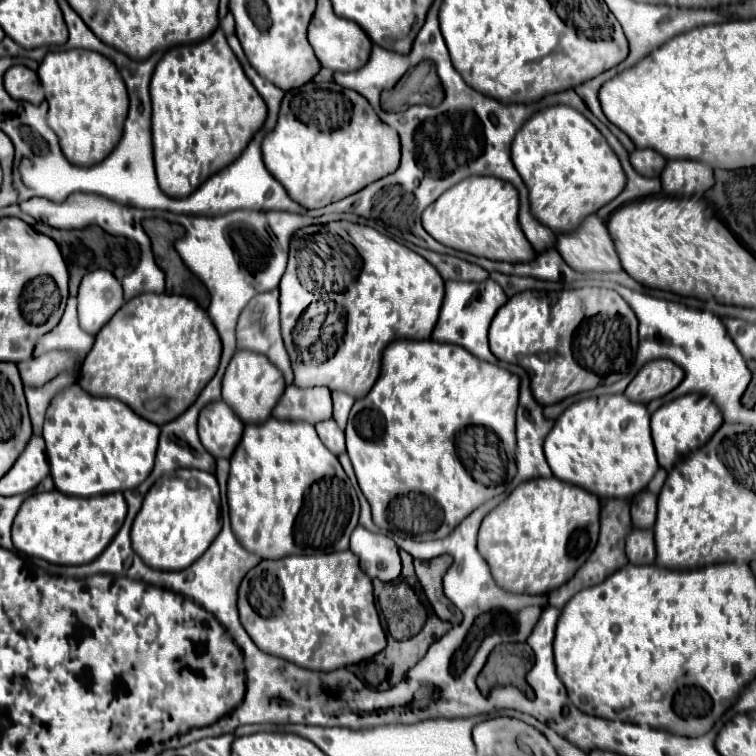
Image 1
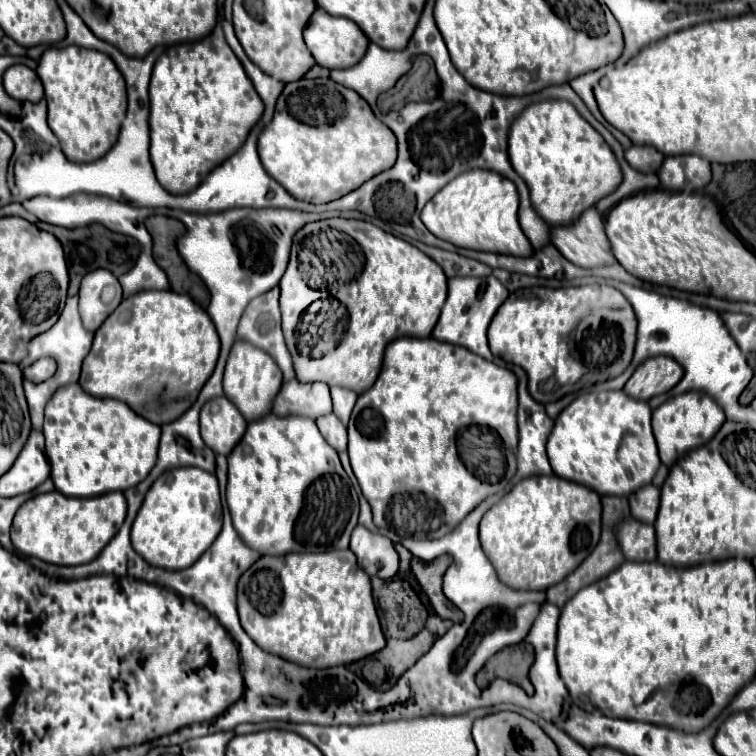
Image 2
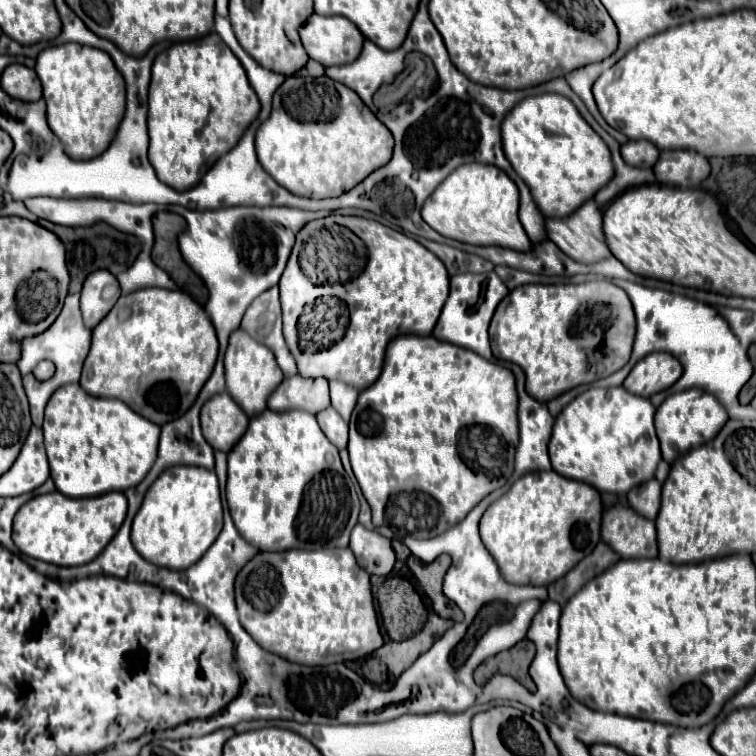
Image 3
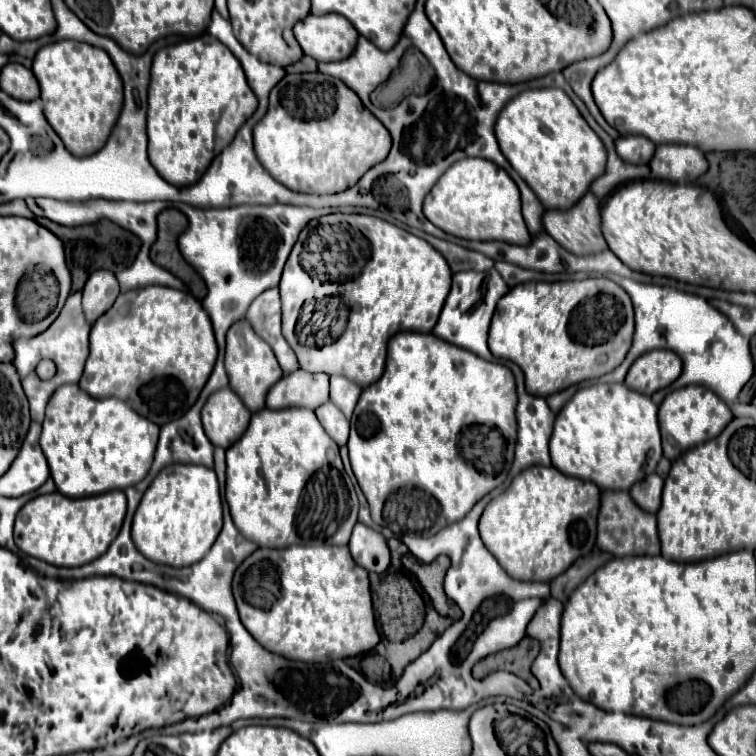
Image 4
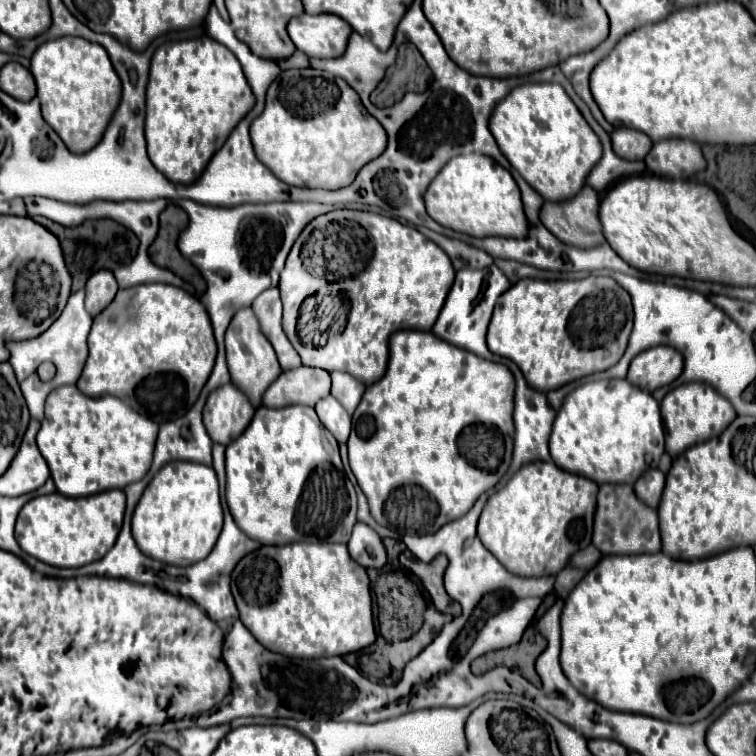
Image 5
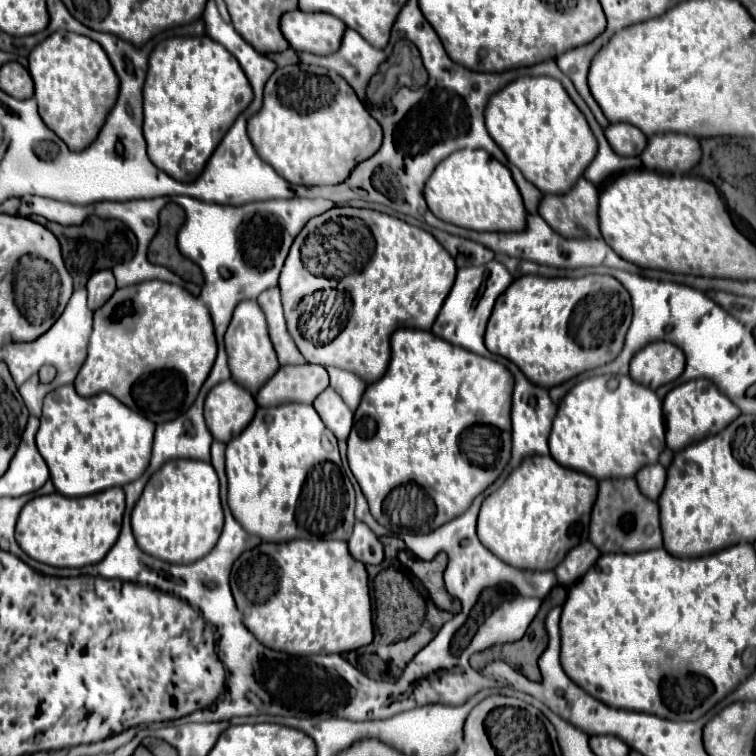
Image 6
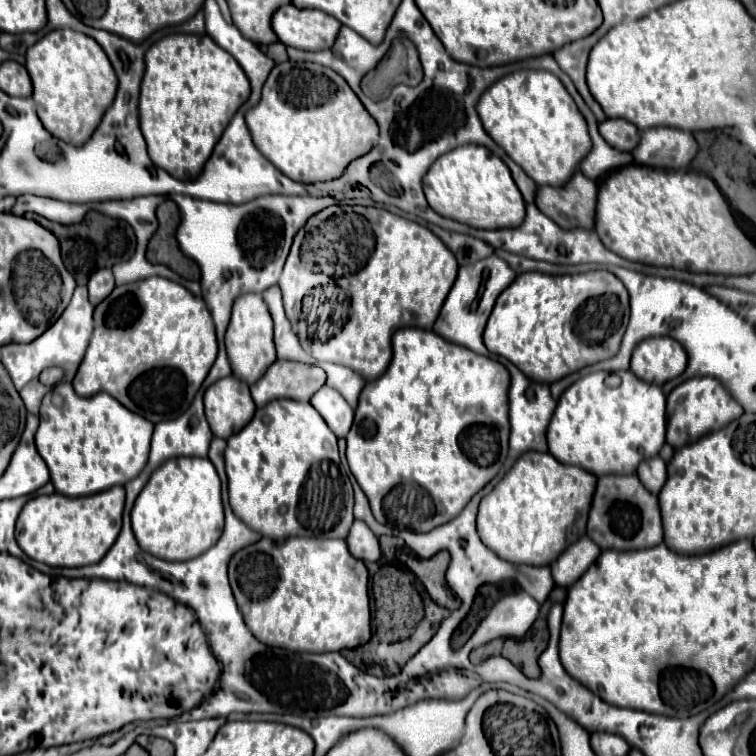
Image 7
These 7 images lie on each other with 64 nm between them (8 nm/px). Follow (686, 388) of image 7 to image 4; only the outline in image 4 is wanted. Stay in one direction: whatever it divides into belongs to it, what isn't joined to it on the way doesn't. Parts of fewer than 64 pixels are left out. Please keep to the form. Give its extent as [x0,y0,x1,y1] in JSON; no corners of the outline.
[658,384,732,460]

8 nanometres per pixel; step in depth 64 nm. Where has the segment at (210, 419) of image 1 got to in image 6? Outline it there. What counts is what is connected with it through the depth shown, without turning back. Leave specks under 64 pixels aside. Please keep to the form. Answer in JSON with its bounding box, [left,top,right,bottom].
[204,380,256,442]

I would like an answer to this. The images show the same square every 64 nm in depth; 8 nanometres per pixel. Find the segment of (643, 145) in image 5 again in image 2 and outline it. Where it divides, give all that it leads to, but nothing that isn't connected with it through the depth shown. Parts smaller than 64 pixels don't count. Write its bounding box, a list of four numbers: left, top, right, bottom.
[624,144,664,172]

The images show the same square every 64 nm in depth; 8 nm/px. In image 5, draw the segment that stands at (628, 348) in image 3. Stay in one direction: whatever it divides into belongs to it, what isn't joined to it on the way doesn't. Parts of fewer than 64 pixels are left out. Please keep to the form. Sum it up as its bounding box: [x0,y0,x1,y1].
[488,276,632,390]

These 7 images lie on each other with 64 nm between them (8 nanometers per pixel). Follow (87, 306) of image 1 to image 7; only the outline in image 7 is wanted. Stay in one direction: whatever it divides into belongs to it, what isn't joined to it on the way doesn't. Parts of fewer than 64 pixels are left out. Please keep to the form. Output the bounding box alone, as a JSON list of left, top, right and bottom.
[88,268,114,306]

